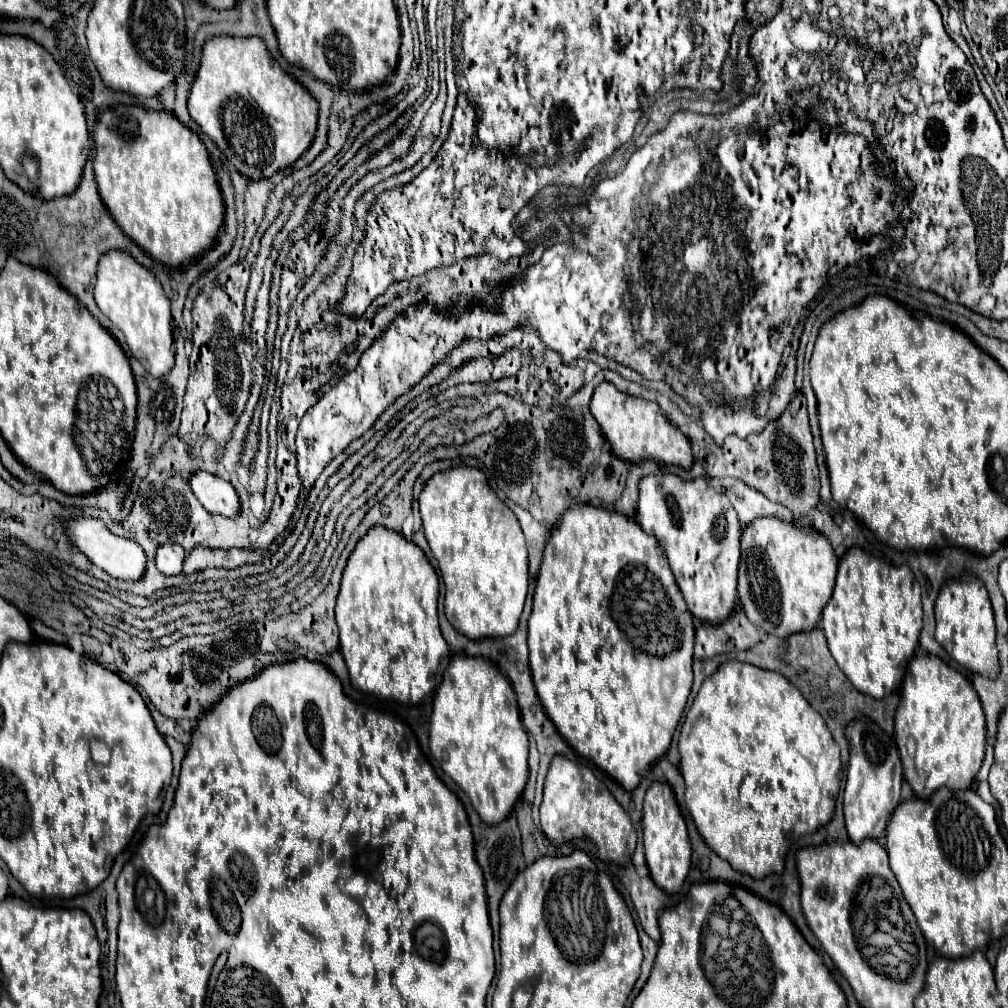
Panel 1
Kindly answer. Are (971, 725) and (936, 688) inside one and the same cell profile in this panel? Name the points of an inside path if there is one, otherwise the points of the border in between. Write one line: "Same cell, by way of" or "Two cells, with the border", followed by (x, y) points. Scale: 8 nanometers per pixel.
Same cell, by way of (973, 725), (978, 714), (969, 712)

